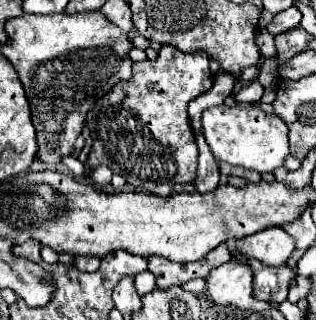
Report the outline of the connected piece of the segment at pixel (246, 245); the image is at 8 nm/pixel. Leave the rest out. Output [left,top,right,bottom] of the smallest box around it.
[237,227,295,267]

